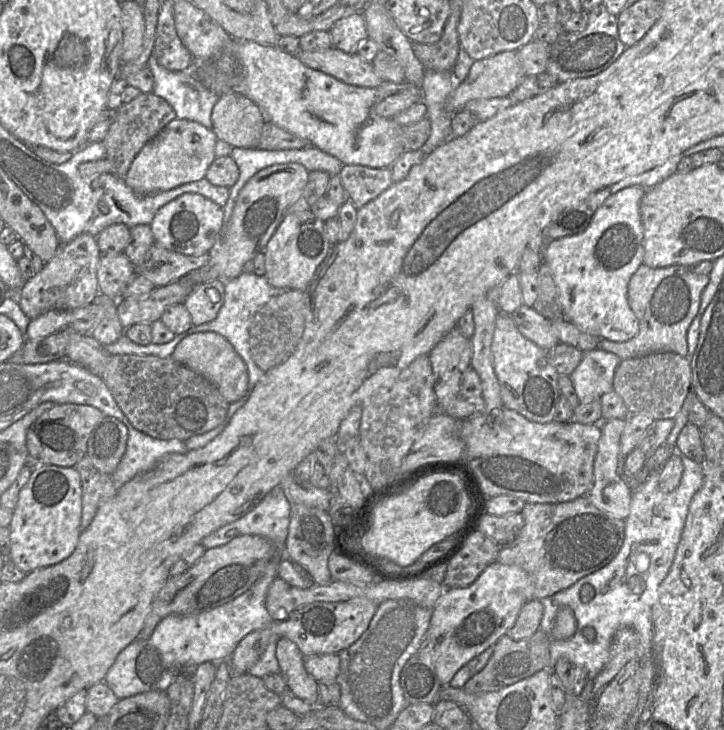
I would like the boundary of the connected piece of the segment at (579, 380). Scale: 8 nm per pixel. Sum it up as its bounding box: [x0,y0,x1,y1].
[569,349,621,403]

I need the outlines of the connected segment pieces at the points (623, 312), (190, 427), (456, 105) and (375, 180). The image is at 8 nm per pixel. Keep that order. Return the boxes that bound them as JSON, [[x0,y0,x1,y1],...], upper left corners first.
[[542,185,646,342],[98,355,229,440],[446,51,526,114],[339,165,394,209]]

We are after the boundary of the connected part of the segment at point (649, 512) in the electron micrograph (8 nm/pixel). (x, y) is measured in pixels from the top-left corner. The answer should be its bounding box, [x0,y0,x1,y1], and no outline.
[536,455,704,700]

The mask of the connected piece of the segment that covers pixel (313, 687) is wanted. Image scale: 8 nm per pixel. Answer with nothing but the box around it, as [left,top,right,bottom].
[276,637,321,706]

